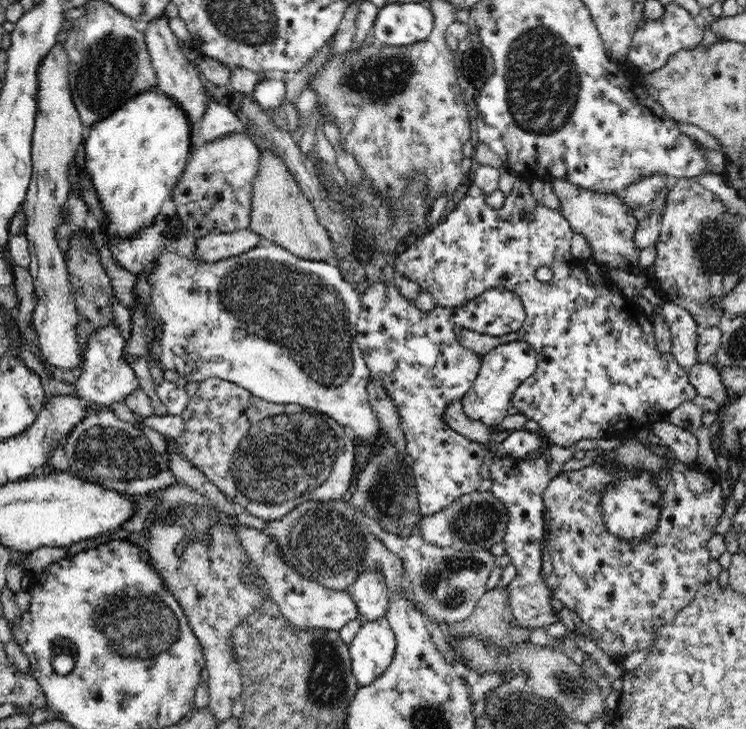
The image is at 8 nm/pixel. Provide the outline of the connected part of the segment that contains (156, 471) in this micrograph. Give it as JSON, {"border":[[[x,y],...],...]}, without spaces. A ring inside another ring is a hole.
{"border":[[[98,410],[84,417],[69,433],[64,440],[66,460],[68,460],[68,470],[74,477],[86,481],[93,481],[94,484],[104,485],[106,488],[118,489],[132,495],[144,496],[150,491],[159,491],[169,486],[180,483],[169,470],[169,463],[152,447],[146,436],[128,423],[118,419],[112,411]]]}

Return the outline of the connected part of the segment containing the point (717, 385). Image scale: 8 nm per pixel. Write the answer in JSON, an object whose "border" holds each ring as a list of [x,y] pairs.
{"border":[[[694,363],[692,368],[687,370],[689,381],[696,387],[699,399],[714,399],[720,406],[728,398],[726,388],[716,365],[711,363]]]}

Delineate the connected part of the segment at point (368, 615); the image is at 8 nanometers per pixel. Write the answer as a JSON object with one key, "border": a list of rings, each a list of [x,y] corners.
{"border":[[[379,570],[360,574],[354,580],[350,592],[362,613],[361,623],[385,616],[390,596],[384,575]]]}

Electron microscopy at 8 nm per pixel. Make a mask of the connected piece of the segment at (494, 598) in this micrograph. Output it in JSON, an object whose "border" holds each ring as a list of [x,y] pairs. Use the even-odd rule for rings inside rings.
{"border":[[[508,586],[495,587],[487,590],[484,595],[478,600],[474,612],[466,618],[456,623],[450,623],[447,626],[447,635],[449,637],[461,637],[462,635],[476,635],[478,639],[484,641],[484,645],[492,645],[496,647],[500,653],[504,651],[507,653],[515,644],[528,641],[530,638],[531,630],[516,624],[514,615],[510,611],[510,601],[508,601]]]}

